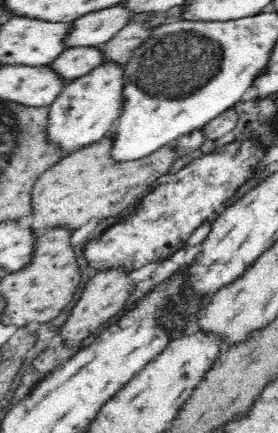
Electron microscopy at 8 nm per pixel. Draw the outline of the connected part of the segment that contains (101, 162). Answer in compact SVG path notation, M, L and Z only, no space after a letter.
M104 136L100 141L64 156L56 165L47 169L30 191L34 234L39 229L68 228L75 230L90 219L114 217L132 205L146 189L168 176L177 153L172 145L164 146L146 157L125 162L112 160L112 138Z

